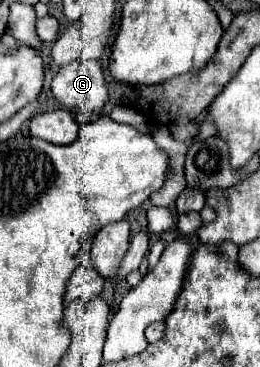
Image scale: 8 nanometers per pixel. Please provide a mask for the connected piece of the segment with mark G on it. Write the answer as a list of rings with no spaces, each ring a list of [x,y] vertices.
[[[75,60],[63,66],[51,82],[51,92],[55,100],[69,110],[83,108],[97,112],[109,102],[103,70],[97,60]]]

